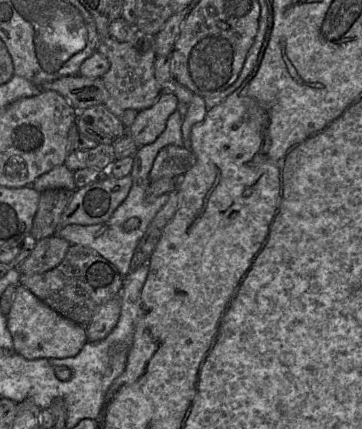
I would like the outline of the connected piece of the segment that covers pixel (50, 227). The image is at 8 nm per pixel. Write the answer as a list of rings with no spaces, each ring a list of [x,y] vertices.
[[[49,189],[40,193],[30,235],[36,240],[53,236],[61,226],[61,216],[73,195],[72,190]]]

